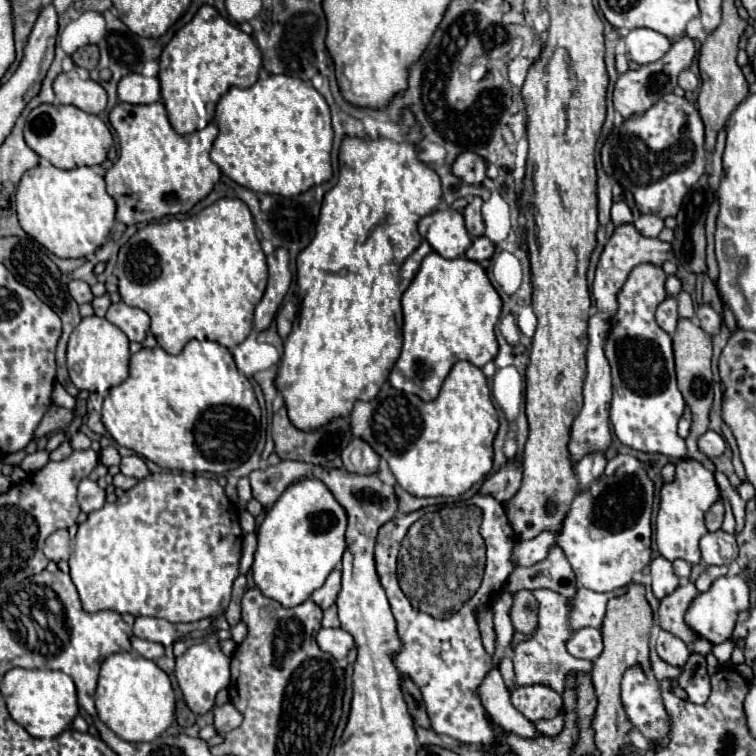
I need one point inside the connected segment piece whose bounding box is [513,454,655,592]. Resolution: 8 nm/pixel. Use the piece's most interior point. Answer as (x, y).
(606, 536)

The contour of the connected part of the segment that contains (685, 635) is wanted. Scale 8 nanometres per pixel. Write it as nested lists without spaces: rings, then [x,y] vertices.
[[[683,580],[683,584],[673,594],[665,596],[659,606],[659,626],[679,636],[687,646],[693,646],[697,640],[697,636],[693,636],[693,630],[685,624],[685,612],[695,596],[697,588],[693,582]]]

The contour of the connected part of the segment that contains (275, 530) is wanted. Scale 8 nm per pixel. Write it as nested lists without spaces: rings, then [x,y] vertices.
[[[317,478],[293,482],[279,500],[265,512],[257,530],[259,544],[253,560],[253,580],[263,596],[277,600],[283,608],[293,608],[309,600],[345,552],[347,514],[329,488]]]

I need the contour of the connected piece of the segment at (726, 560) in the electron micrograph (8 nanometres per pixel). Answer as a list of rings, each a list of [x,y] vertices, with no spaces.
[[[717,530],[701,538],[701,556],[707,564],[729,566],[733,558],[737,558],[737,554],[739,554],[739,548],[733,534]]]

